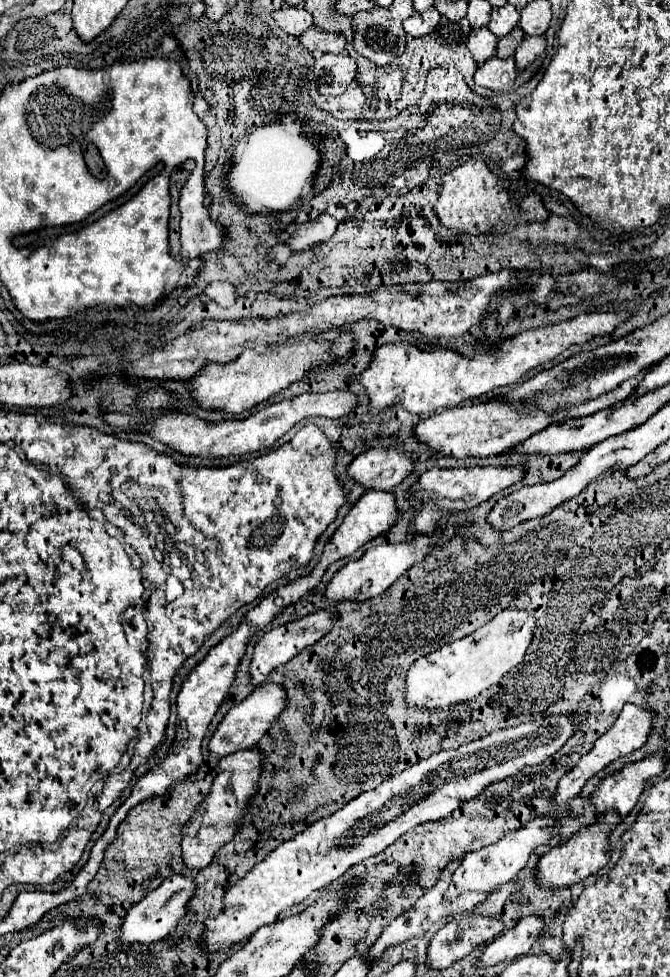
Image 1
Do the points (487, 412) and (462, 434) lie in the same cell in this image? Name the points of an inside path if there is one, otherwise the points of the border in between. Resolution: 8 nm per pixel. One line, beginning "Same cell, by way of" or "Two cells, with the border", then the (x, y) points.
Same cell, by way of (469, 421)

